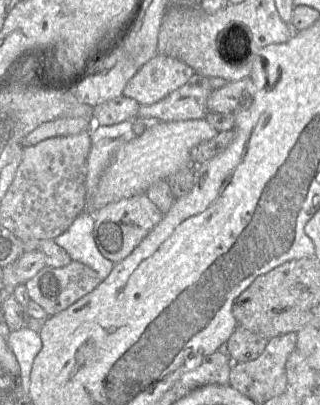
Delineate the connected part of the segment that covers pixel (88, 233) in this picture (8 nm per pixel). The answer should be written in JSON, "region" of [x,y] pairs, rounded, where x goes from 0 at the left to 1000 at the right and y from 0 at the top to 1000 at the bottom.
{"region":[[[263,521],[194,578],[169,588],[172,600],[203,615],[225,642],[297,667],[328,691],[359,649],[331,640],[309,620],[291,583],[297,528]]]}

